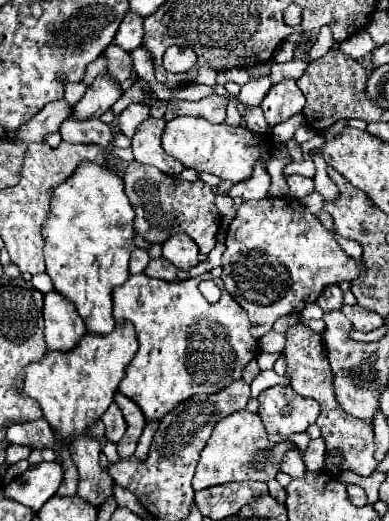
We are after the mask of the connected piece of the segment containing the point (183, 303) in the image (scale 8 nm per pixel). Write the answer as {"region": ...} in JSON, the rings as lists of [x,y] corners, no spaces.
{"region":[[[132,274],[122,286],[114,288],[114,320],[116,324],[134,324],[138,338],[138,352],[128,364],[118,392],[134,400],[142,408],[148,422],[160,420],[174,406],[196,394],[214,394],[230,386],[242,376],[242,368],[258,354],[258,342],[250,334],[250,320],[244,308],[240,308],[240,304],[236,304],[236,300],[226,292],[220,278],[216,278],[216,284],[222,290],[222,296],[218,302],[210,304],[198,290],[202,280],[204,276],[188,278],[184,282],[162,282],[146,274]]]}

